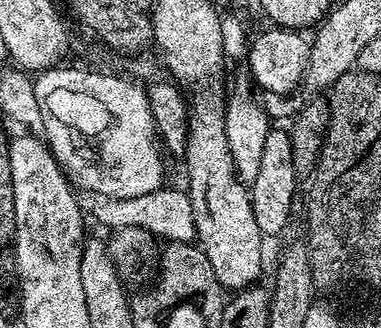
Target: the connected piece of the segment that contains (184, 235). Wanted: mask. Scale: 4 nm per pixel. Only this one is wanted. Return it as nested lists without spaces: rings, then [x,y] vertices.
[[[164,185],[158,191],[150,191],[141,197],[125,197],[124,199],[118,199],[116,195],[102,195],[80,190],[77,198],[84,216],[91,218],[92,215],[101,226],[107,227],[106,229],[143,227],[160,240],[173,243],[189,243],[195,239],[193,205],[191,196],[186,190],[174,191],[170,185]]]

